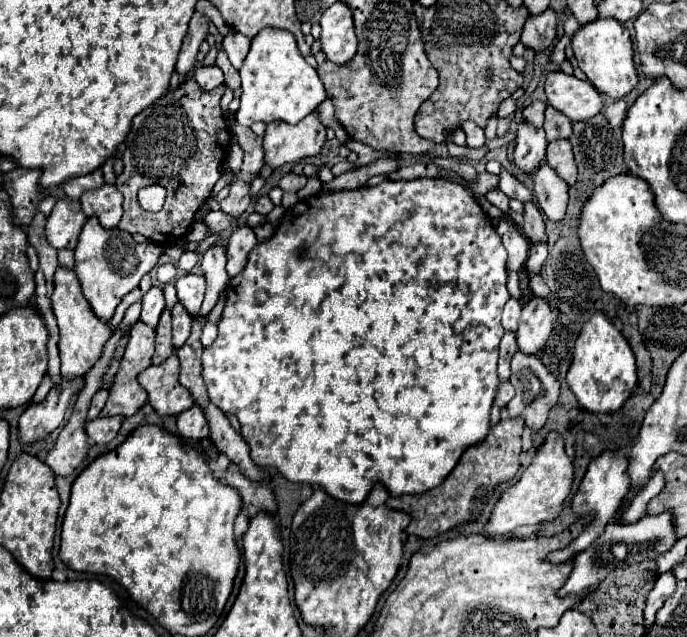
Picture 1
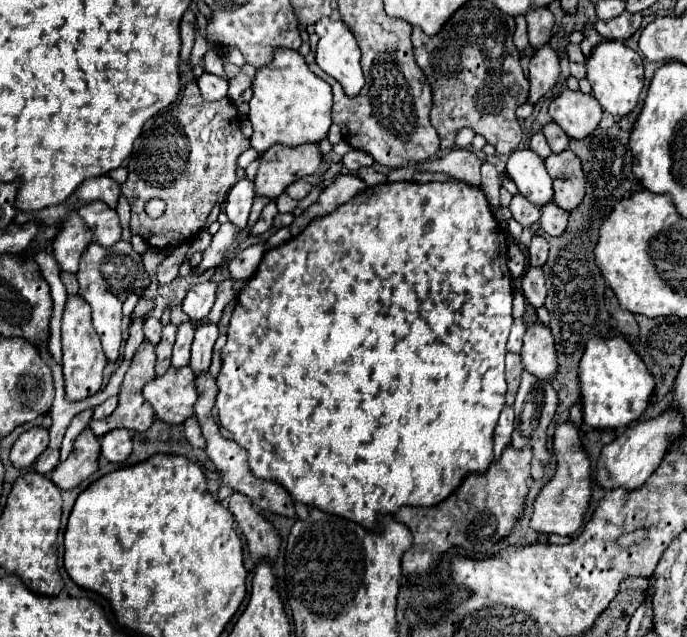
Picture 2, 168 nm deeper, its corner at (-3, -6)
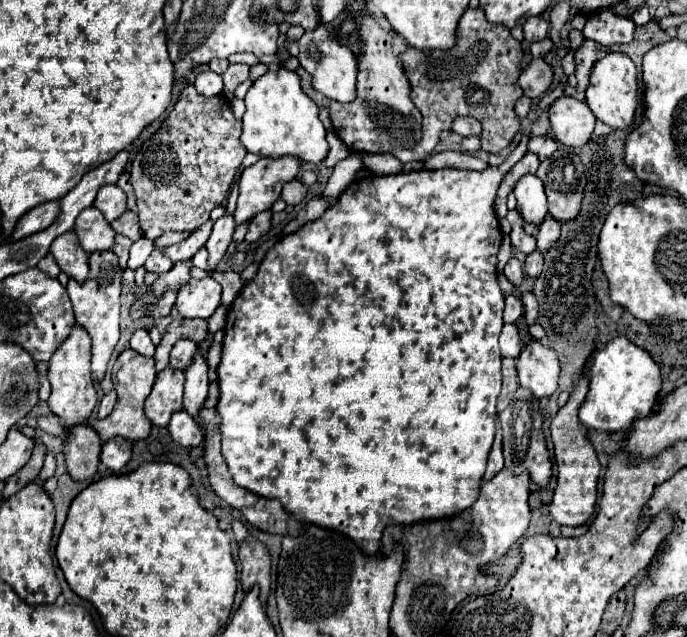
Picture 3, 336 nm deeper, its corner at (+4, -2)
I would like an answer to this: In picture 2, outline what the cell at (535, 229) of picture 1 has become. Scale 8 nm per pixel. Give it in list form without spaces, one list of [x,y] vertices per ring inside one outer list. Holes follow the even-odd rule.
[[[534,235],[532,245],[530,245],[530,249],[528,249],[528,261],[530,261],[530,265],[534,265],[534,267],[542,267],[542,265],[546,263],[546,259],[548,259],[548,243],[546,243],[544,237]]]

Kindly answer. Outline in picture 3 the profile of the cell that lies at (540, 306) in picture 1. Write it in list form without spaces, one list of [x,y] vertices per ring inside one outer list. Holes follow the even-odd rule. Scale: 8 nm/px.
[[[531,339],[517,357],[519,385],[531,389],[537,399],[551,397],[555,393],[559,371],[561,367],[555,351],[537,339]]]

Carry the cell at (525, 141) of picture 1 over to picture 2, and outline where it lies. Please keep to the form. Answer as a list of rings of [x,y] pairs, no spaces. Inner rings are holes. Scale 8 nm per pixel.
[[[518,149],[508,157],[508,177],[516,183],[518,191],[536,207],[552,201],[552,179],[544,161],[530,149]]]

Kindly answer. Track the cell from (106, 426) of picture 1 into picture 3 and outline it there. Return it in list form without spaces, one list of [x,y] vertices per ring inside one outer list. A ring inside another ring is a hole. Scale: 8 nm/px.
[[[113,437],[113,439],[103,443],[101,463],[105,467],[111,467],[113,471],[119,471],[129,459],[131,459],[131,443],[127,439]]]

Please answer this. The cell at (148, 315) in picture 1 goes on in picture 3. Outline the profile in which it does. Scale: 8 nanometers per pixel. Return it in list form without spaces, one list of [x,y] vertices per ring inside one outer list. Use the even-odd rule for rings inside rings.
[[[137,329],[131,337],[131,349],[139,351],[141,355],[147,355],[147,357],[153,357],[155,353],[155,345],[151,343],[151,337],[149,337],[149,331],[147,329]]]

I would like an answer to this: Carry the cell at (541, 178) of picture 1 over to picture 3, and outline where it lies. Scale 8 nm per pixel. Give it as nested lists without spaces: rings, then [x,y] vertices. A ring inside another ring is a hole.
[[[547,215],[547,219],[543,219],[539,223],[539,233],[537,233],[537,249],[541,253],[545,253],[553,243],[555,239],[559,237],[559,231],[561,231],[561,223],[557,219],[553,219],[551,215]]]

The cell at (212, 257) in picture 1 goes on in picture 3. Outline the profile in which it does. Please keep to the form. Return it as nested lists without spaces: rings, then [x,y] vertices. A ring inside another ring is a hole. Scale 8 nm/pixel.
[[[201,343],[193,355],[193,361],[191,365],[185,369],[185,397],[183,397],[183,405],[185,409],[195,417],[195,421],[199,423],[199,407],[203,407],[203,401],[207,397],[207,385],[209,385],[209,379],[207,379],[207,363],[205,363],[205,357],[201,353]]]

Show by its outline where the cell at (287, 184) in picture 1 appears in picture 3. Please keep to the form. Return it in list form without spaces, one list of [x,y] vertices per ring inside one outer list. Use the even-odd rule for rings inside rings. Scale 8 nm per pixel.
[[[297,179],[285,183],[283,191],[281,191],[281,199],[287,205],[299,205],[305,199],[305,195],[307,195],[307,187],[301,181],[297,181]]]

